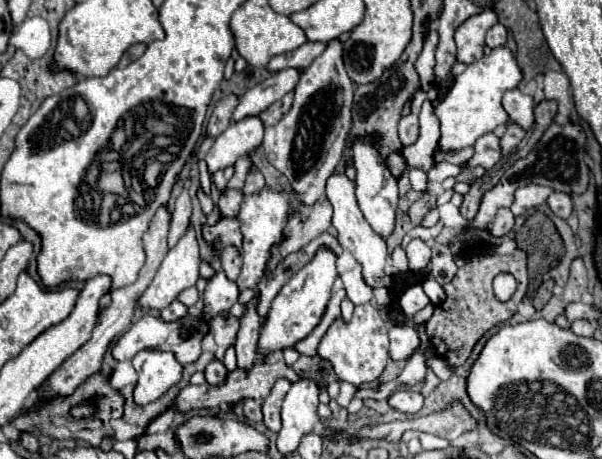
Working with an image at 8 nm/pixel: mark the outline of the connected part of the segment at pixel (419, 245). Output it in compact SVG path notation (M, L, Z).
M411 239L411 243L405 247L405 253L411 271L421 271L431 261L431 247L421 239Z

